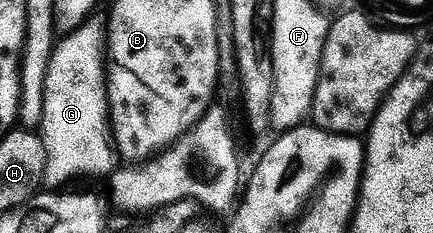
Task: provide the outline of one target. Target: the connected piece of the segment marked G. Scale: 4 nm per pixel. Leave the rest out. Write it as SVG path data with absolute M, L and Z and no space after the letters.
M92 17L79 30L66 35L56 45L45 76L43 121L41 137L45 152L51 151L51 140L69 142L71 158L79 158L81 170L75 172L76 180L110 176L117 170L117 154L113 149L113 135L109 129L109 114L101 101L101 90L95 87L95 66L105 62L105 22Z

